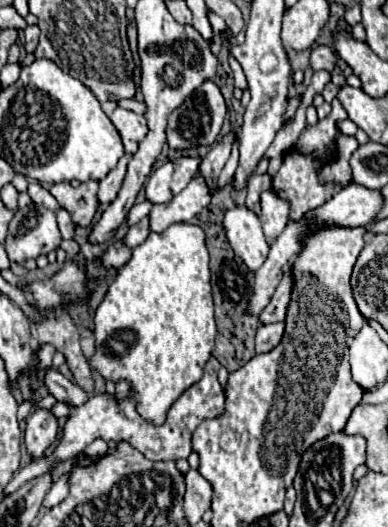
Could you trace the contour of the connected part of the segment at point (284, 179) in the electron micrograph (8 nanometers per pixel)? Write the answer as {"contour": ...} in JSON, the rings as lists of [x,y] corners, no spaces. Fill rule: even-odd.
{"contour":[[[289,151],[285,155],[279,173],[273,177],[273,189],[279,197],[283,197],[291,203],[291,219],[299,219],[301,215],[305,215],[305,211],[319,207],[321,203],[325,203],[327,199],[331,199],[339,191],[337,185],[319,185],[317,175],[319,175],[321,165],[323,165],[321,161],[317,161],[309,155],[303,155],[299,151]]]}

